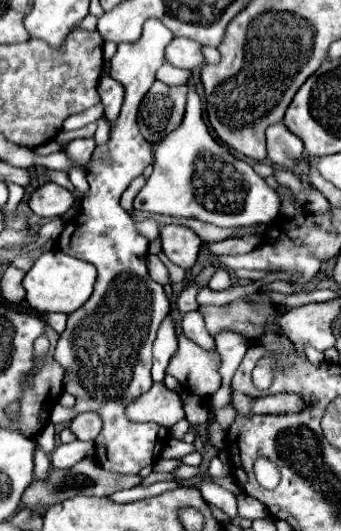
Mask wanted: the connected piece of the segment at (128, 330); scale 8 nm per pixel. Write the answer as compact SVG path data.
M148 19L144 23L142 37L136 43L120 43L116 55L110 59L110 77L120 81L126 89L124 105L122 105L122 111L116 123L112 123L110 139L102 147L94 149L92 161L88 165L90 191L82 197L82 203L80 203L82 211L74 217L72 225L70 223L64 225L64 231L58 237L58 245L56 245L56 249L60 249L62 253L92 263L98 269L98 279L96 279L96 291L92 293L92 297L80 309L68 315L68 325L66 325L66 331L58 339L54 359L66 369L64 391L76 397L76 405L72 407L72 411L94 409L100 413L104 421L104 427L94 441L96 443L94 459L104 469L124 473L124 475L136 475L146 465L152 465L160 457L160 451L168 439L168 431L164 427L156 423L132 423L124 415L126 405L152 387L152 375L150 375L152 343L156 339L156 331L162 319L170 313L170 301L164 293L164 287L156 283L154 279L150 279L148 275L148 267L146 267L148 239L136 231L132 217L120 205L120 197L130 185L130 181L138 177L152 163L152 145L140 135L136 115L138 115L138 105L142 97L150 91L152 83L156 81L156 71L164 63L164 51L172 39L174 39L172 31L162 21Z

